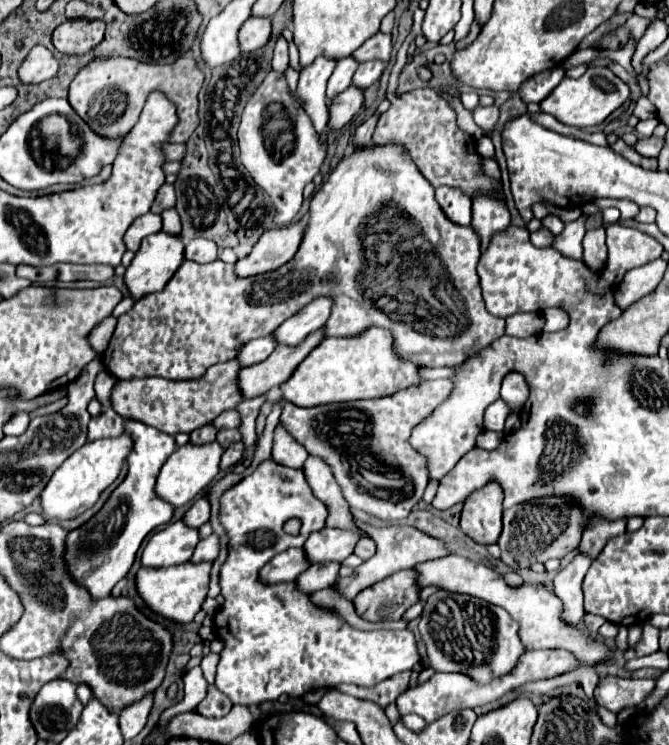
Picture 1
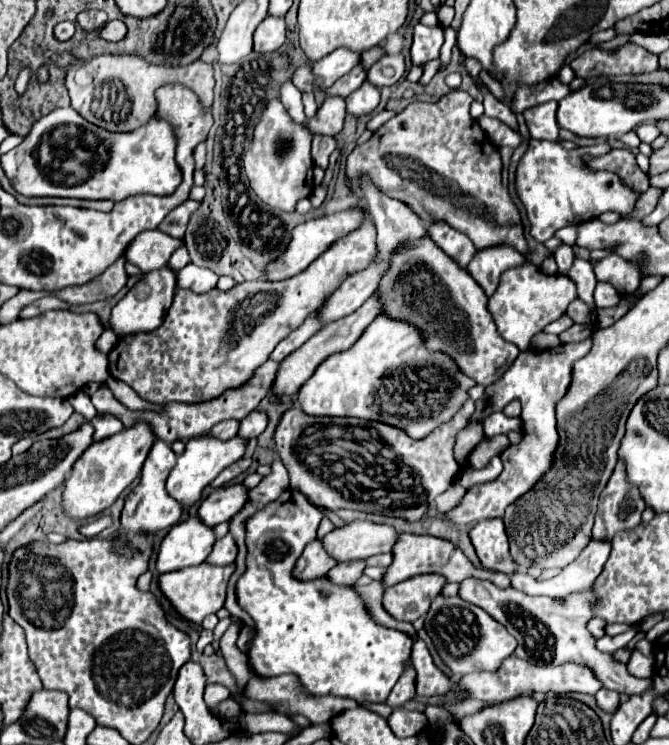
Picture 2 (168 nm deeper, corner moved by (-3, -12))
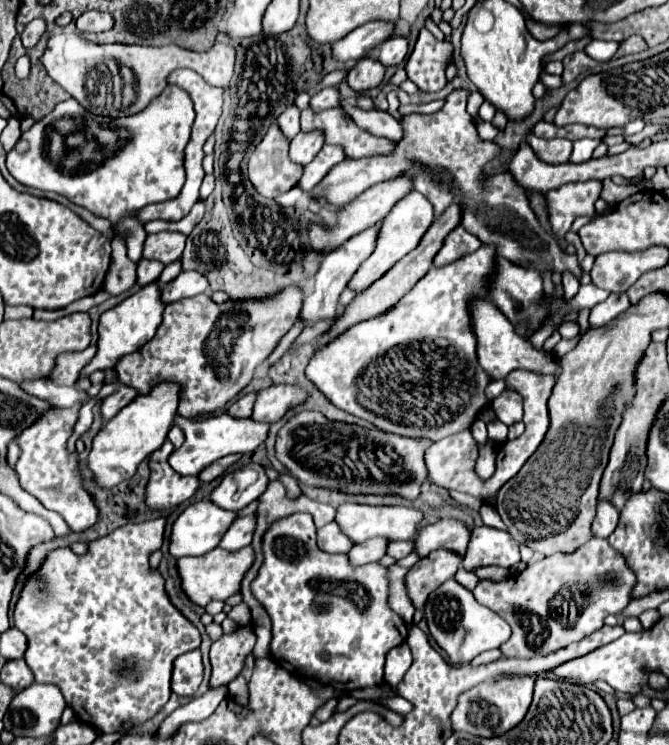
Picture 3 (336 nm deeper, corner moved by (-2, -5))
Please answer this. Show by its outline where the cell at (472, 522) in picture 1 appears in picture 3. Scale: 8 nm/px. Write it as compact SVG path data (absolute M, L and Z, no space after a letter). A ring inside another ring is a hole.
M487 525L473 529L467 553L463 557L463 567L467 571L483 565L499 565L509 569L517 563L519 563L519 545L509 537L507 531L493 529Z

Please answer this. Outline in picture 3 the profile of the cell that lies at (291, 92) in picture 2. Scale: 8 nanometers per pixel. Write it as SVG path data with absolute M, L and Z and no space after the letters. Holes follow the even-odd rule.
M295 103L287 105L285 111L279 115L277 123L281 125L281 131L285 131L285 137L293 139L299 133L299 129L301 129L299 127L299 115L301 115L301 109Z

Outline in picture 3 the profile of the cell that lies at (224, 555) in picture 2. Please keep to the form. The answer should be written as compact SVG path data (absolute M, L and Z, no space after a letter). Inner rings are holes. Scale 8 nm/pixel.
M253 515L251 517L237 517L231 527L227 529L227 533L223 535L219 547L225 551L239 551L243 547L247 547L251 543L253 537Z

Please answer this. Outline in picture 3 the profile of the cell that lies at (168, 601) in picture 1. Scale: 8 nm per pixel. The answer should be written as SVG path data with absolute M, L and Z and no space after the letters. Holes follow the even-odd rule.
M245 547L239 551L223 551L223 549L213 549L201 557L181 557L177 561L177 571L181 577L181 589L183 593L195 603L205 607L209 601L225 601L227 597L239 593L239 583L249 565L253 563L253 549Z

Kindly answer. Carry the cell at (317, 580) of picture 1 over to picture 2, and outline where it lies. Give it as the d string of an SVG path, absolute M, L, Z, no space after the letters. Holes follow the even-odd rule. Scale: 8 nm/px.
M348 560L348 562L340 562L336 564L330 572L328 572L328 578L334 582L334 584L356 584L356 580L362 576L366 568L366 562L364 560Z

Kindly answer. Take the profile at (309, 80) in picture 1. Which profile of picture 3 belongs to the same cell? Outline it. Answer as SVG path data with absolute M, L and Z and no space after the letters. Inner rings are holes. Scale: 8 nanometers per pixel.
M375 21L373 25L363 25L361 29L353 29L353 33L349 33L349 37L343 37L341 41L335 41L331 45L333 59L339 63L359 61L375 45L383 43L393 33L393 27L395 25L381 25Z

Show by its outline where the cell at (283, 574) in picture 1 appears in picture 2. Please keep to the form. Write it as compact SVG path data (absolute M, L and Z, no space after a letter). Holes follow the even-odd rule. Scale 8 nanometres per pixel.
M314 540L304 548L304 554L300 556L294 576L300 580L314 580L318 576L324 576L330 568L338 564L332 556L328 556L326 548L322 548L322 540Z

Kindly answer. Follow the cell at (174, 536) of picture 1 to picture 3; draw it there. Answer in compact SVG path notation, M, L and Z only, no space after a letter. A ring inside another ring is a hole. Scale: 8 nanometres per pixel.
M211 501L191 503L173 523L169 537L169 555L197 557L215 549L237 513L219 509Z

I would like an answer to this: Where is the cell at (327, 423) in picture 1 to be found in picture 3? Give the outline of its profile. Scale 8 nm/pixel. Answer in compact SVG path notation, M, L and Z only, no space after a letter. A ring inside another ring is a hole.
M299 411L279 429L275 449L277 459L289 469L289 473L309 487L337 489L341 493L353 495L401 495L407 501L415 501L421 493L421 485L429 479L423 455L431 447L431 443L431 439L401 437L397 433L369 429L355 423L329 421L319 411Z

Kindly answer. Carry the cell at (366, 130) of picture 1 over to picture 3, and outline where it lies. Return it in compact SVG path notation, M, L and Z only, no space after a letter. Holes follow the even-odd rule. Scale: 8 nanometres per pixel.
M411 191L409 195L405 195L403 199L397 201L397 205L393 205L393 209L387 213L387 217L381 221L379 227L379 235L377 235L377 245L375 251L369 255L369 259L363 261L363 265L355 271L355 275L351 277L351 281L347 283L347 287L355 293L365 291L371 283L375 283L385 271L389 271L401 257L405 257L409 251L413 251L421 237L425 235L425 231L431 227L433 223L433 205L417 191Z

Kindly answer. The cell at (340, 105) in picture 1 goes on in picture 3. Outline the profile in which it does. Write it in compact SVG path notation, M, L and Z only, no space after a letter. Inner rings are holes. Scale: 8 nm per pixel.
M365 57L357 61L355 67L349 71L347 83L355 93L367 93L381 85L383 75L385 75L385 67L377 59Z

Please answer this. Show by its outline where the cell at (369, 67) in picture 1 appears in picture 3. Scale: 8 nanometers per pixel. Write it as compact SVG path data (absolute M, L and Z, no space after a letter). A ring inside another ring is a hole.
M405 37L387 39L387 41L381 45L379 61L381 61L385 67L397 67L397 65L403 63L407 51L409 51L409 49L407 49L407 39L405 39Z

